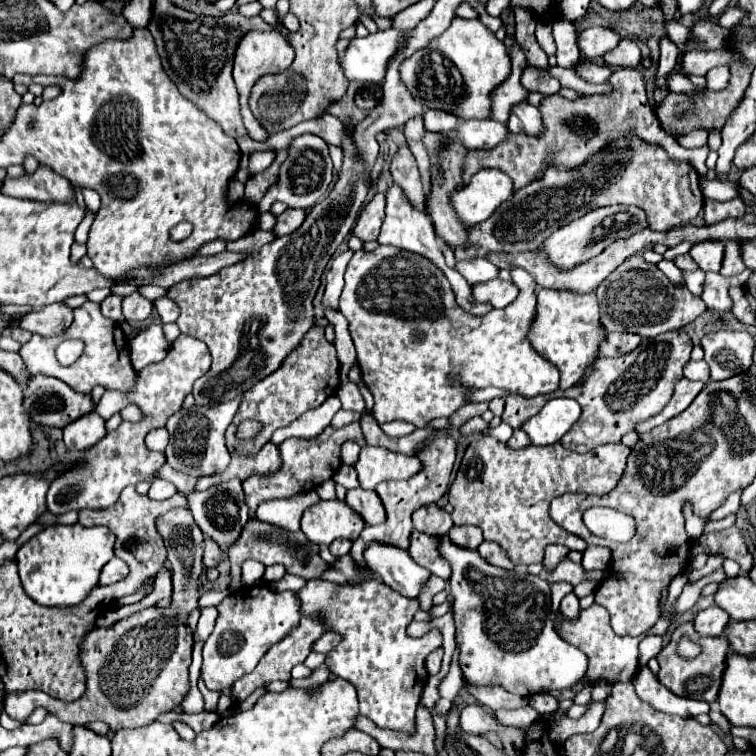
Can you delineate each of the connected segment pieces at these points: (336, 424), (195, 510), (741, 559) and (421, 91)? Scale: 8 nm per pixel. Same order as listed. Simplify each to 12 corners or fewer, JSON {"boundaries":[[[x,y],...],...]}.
{"boundaries":[[[339,410],[331,420],[333,428],[359,422],[361,412]],[[173,470],[159,472],[185,496],[195,524],[229,558],[247,524],[239,480],[207,492]],[[735,526],[695,540],[689,556],[721,554],[743,574],[753,568]],[[453,18],[399,76],[427,108],[489,118],[503,42]]]}

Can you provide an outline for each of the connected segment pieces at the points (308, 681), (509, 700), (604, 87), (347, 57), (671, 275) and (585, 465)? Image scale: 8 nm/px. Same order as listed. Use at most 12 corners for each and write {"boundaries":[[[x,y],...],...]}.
{"boundaries":[[[319,666],[305,680],[291,680],[289,688],[319,688],[329,678],[327,668]],[[475,688],[469,692],[493,712],[517,710],[529,698],[519,698],[503,688]],[[549,66],[547,71],[563,87],[580,94],[610,92],[610,84],[591,84],[569,68]],[[403,32],[351,38],[339,64],[349,82],[383,82]],[[671,260],[657,264],[671,282],[683,284],[681,270]],[[475,438],[449,488],[515,566],[587,542],[549,516],[567,492],[609,494],[631,448],[513,450]]]}

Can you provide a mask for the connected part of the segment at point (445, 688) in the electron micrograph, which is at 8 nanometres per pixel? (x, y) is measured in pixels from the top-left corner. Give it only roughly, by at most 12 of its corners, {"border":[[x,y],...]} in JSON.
{"border":[[457,650],[449,674],[439,682],[441,698],[453,700],[463,688],[463,672],[459,668]]}

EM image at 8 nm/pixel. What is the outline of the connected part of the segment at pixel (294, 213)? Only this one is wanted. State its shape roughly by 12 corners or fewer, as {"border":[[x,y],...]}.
{"border":[[289,208],[277,218],[273,232],[287,236],[303,224],[307,212]]}

